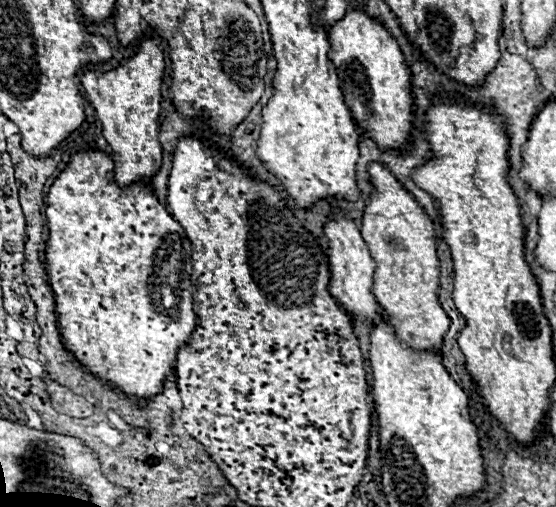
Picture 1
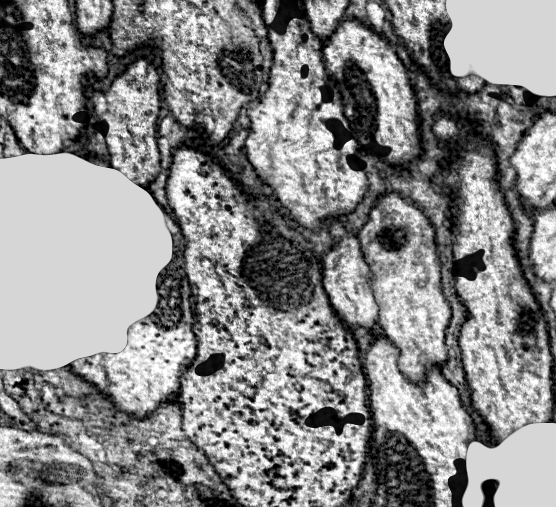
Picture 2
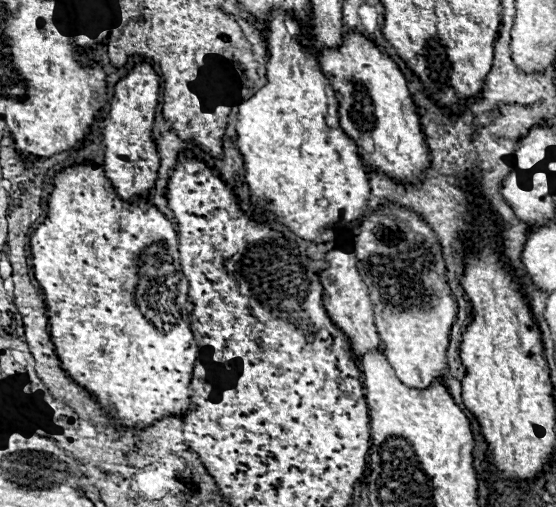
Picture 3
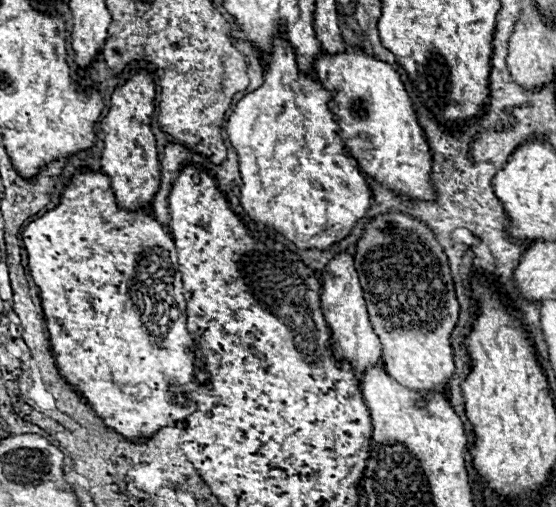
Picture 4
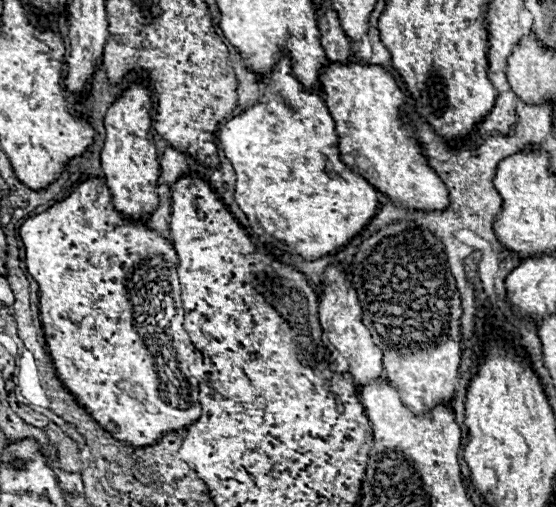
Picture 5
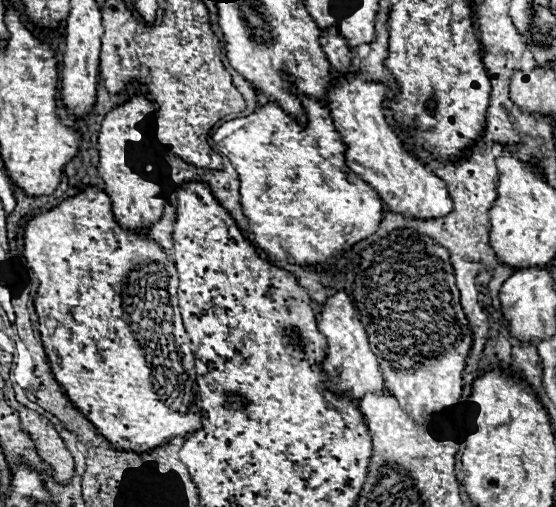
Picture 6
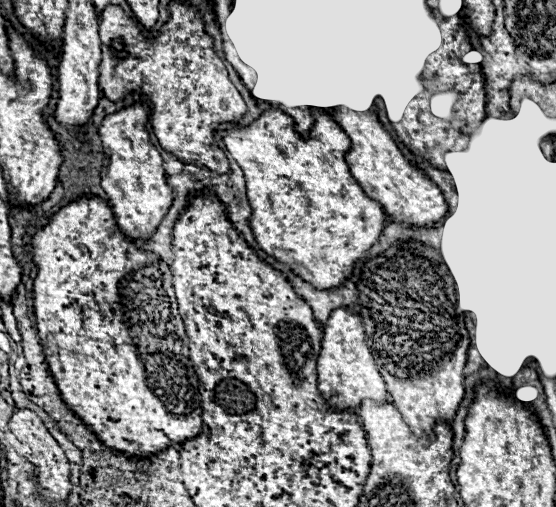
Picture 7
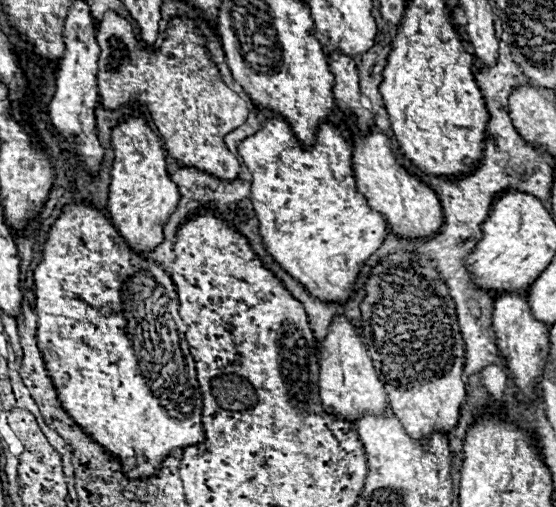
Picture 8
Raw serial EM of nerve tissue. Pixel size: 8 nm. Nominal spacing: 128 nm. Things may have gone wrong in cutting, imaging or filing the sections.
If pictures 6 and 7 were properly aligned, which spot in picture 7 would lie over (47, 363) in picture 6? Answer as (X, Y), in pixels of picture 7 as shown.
(47, 363)

